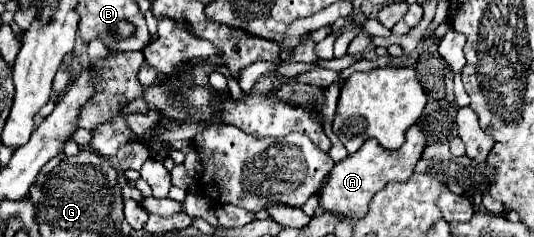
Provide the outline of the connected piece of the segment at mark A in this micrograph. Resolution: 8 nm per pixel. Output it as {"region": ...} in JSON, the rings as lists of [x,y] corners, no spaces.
{"region":[[[418,126],[408,128],[406,142],[394,152],[384,152],[376,140],[366,140],[356,154],[350,154],[346,160],[338,162],[332,168],[324,188],[320,190],[320,206],[332,212],[340,212],[354,220],[364,218],[368,212],[368,204],[376,192],[380,192],[392,180],[406,182],[412,176],[412,170],[418,158],[422,156],[424,146],[426,146],[426,136]]]}

